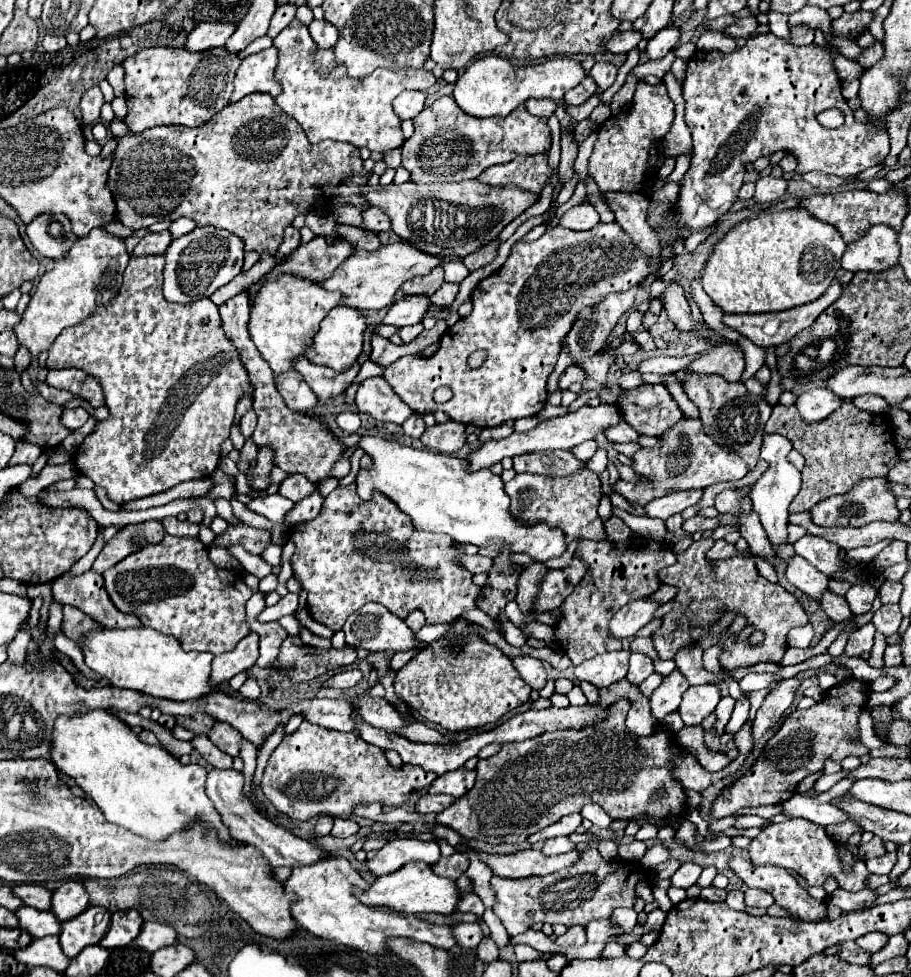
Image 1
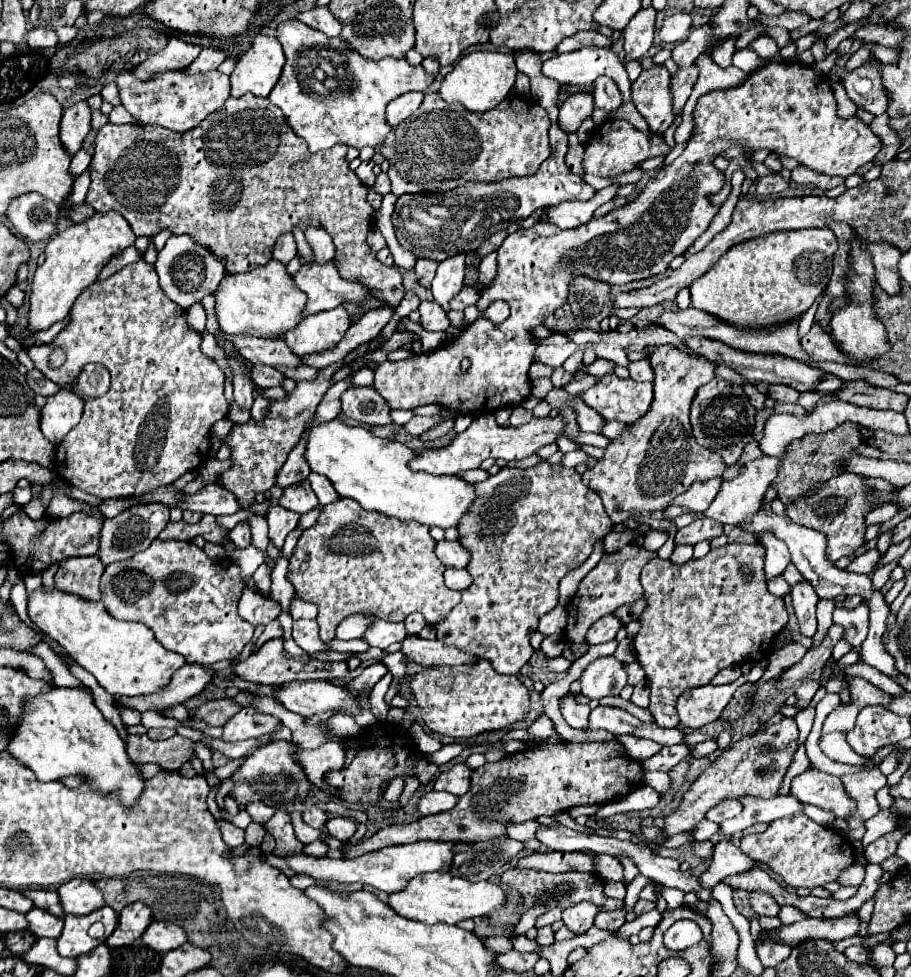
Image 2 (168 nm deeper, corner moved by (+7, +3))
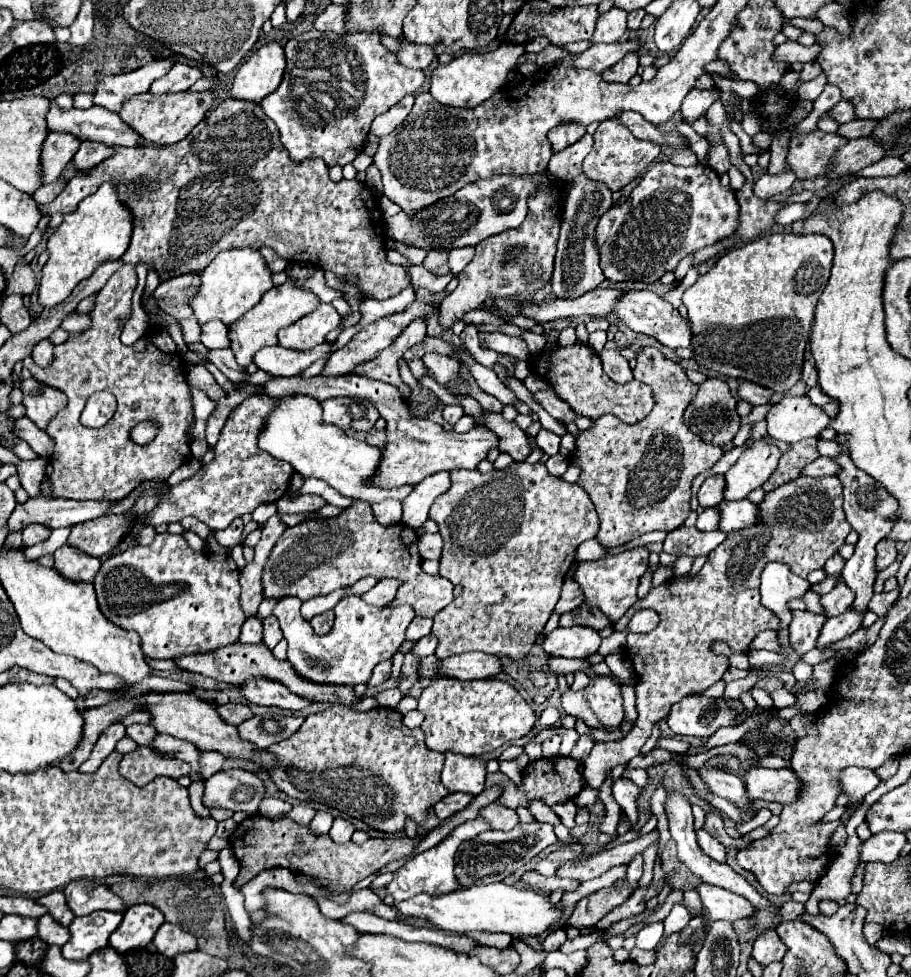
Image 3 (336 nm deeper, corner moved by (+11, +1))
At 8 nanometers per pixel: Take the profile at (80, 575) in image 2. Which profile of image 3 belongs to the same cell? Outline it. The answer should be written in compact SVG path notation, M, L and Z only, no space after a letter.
M62 545L54 553L56 557L56 569L60 571L62 577L72 579L72 581L94 581L94 575L100 569L100 559L92 555L84 555L82 551L76 551L70 545Z

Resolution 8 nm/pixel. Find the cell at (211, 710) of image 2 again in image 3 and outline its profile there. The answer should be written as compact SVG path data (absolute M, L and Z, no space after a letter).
M226 703L222 707L218 707L218 713L220 717L230 723L230 725L240 725L244 723L246 719L252 717L252 711L248 705L242 705L242 703Z

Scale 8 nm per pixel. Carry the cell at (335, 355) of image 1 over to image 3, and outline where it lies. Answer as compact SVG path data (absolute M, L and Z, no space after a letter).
M320 303L316 311L310 311L310 315L304 315L294 325L280 329L278 345L286 349L298 349L298 351L312 349L324 343L326 333L330 333L338 325L340 325L338 311L328 303Z

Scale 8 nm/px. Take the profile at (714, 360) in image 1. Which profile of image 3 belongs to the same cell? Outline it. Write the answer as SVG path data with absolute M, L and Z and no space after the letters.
M644 347L642 353L638 353L636 361L638 365L634 369L634 379L650 385L656 397L656 407L652 409L652 413L636 425L624 425L614 415L602 415L600 419L592 421L586 431L578 433L576 449L570 457L570 463L580 467L578 485L588 493L600 517L596 539L604 547L618 547L648 531L674 531L676 527L680 527L690 513L690 487L694 477L710 469L722 457L720 447L696 439L696 435L684 425L682 413L692 401L692 393L698 391L698 385L694 385L686 377L686 371L674 361L664 359L662 353L654 347Z

